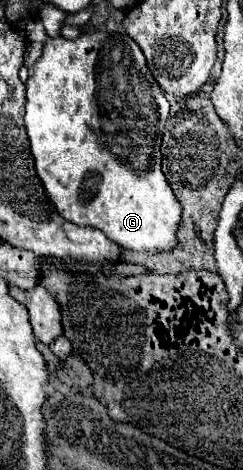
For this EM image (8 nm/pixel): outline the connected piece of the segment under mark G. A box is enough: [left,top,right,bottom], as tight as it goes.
[25,20,181,252]

